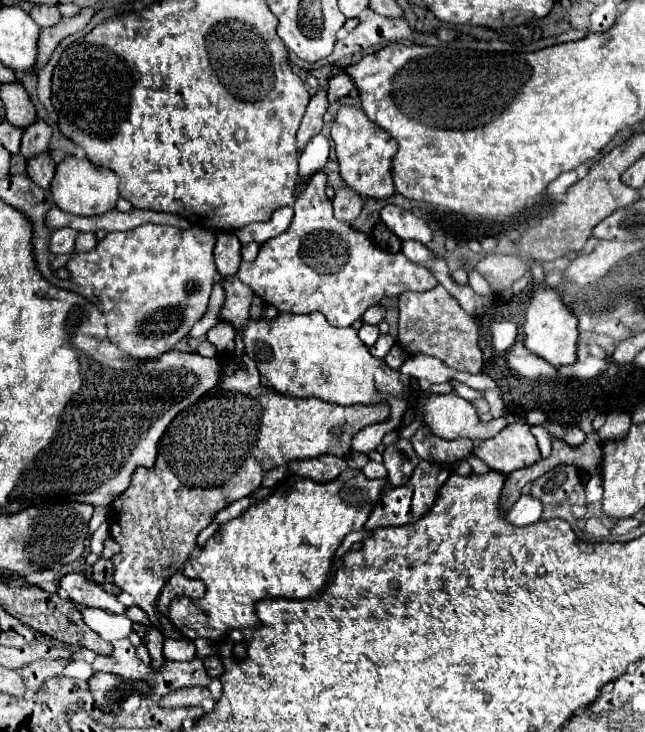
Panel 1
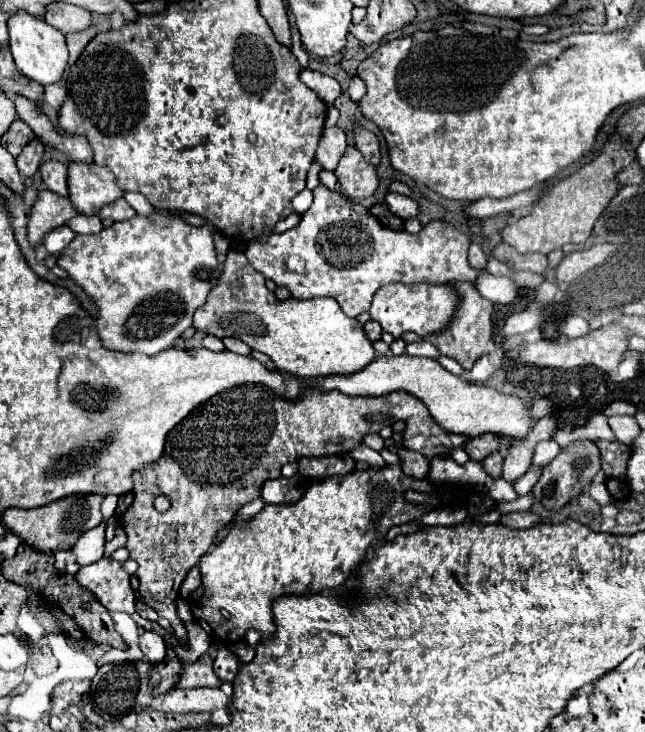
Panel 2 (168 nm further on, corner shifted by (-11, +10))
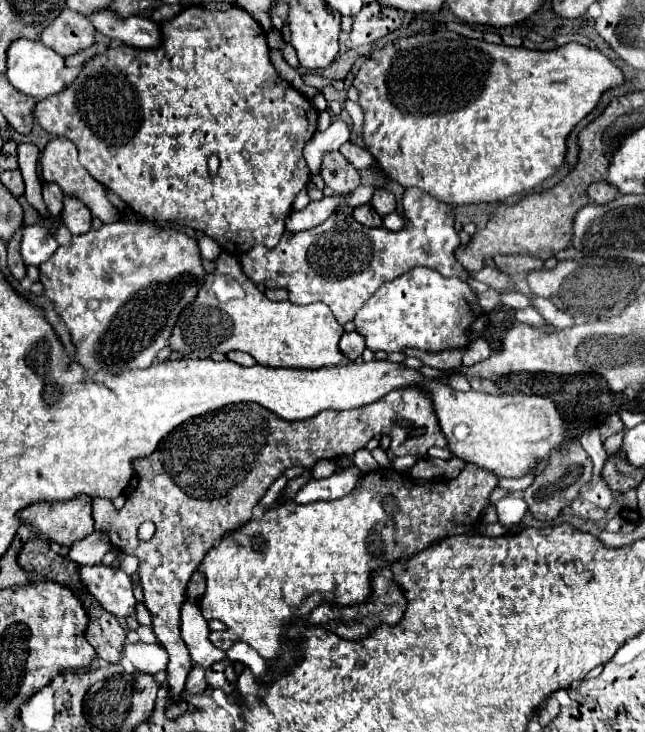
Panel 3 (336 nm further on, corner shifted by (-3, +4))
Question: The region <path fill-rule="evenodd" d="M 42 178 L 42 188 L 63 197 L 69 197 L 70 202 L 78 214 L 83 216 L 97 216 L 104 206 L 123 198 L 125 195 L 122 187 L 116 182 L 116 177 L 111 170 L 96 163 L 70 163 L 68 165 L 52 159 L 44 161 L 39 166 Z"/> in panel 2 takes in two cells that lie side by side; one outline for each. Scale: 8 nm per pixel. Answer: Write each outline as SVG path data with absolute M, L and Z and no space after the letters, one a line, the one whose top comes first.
M50 159L41 163L39 171L42 173L42 188L60 196L69 197L66 164Z
M96 163L68 164L67 183L70 202L83 216L97 216L101 208L125 195L114 173Z

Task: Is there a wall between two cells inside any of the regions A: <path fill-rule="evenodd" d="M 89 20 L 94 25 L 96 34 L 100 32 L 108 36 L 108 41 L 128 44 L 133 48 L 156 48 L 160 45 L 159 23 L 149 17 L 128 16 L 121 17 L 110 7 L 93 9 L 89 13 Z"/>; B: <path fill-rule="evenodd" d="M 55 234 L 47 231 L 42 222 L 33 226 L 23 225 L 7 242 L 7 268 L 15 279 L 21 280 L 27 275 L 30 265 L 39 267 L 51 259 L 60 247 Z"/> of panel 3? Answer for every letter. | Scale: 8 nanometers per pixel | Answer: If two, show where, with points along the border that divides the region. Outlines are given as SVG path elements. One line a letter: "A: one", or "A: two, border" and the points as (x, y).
A: one
B: two, border (23, 227), (19, 252), (27, 266)

